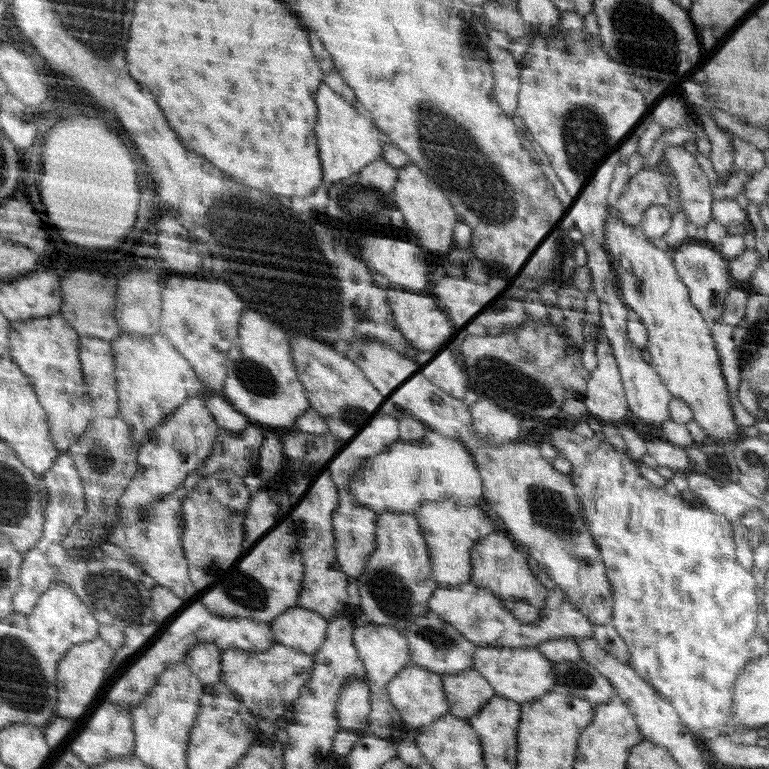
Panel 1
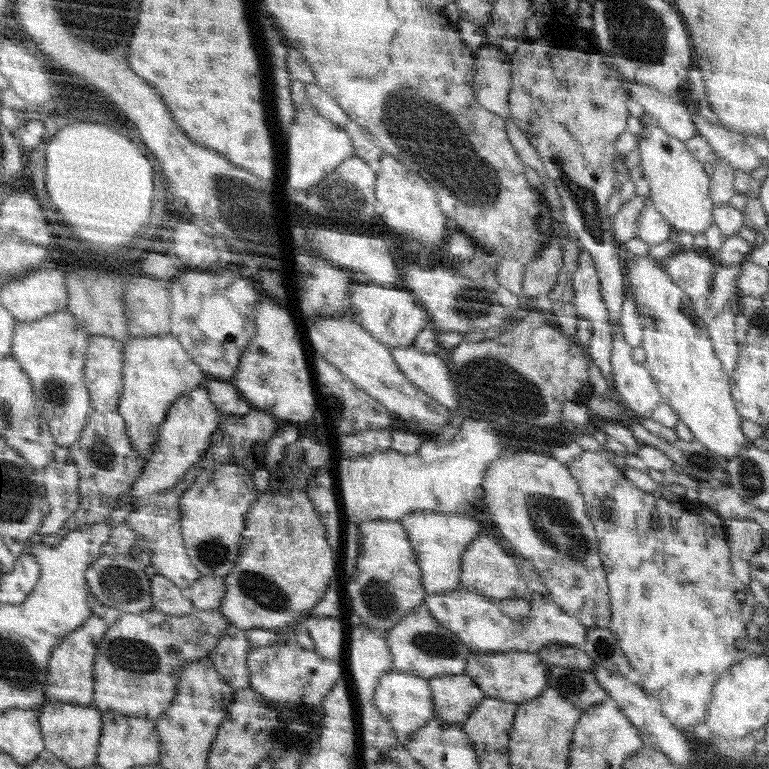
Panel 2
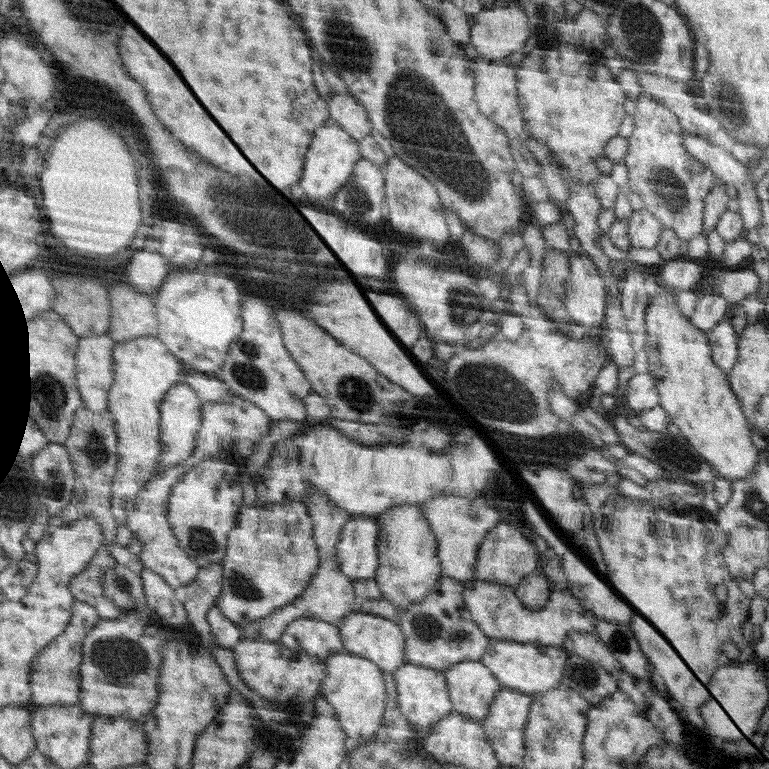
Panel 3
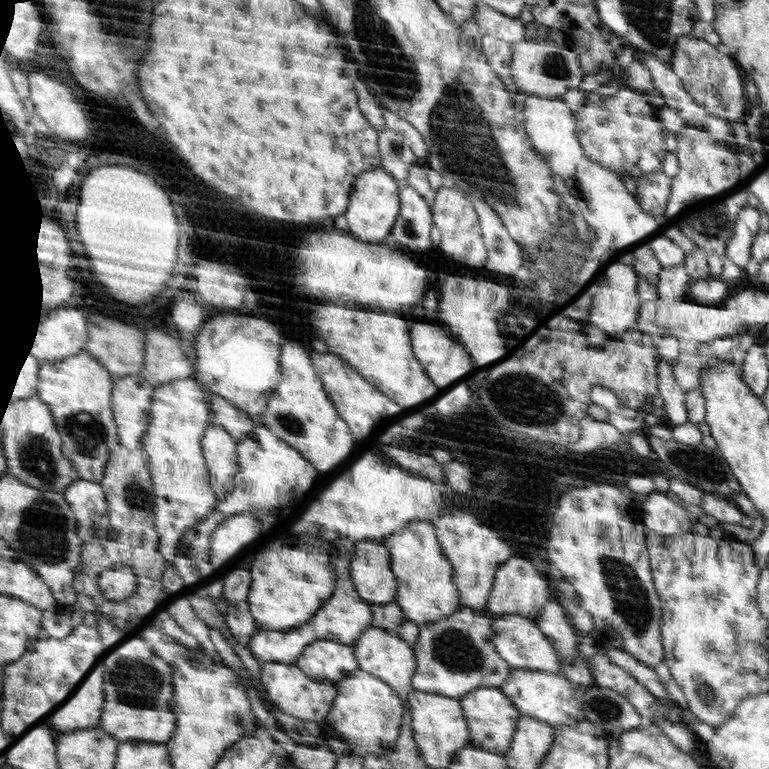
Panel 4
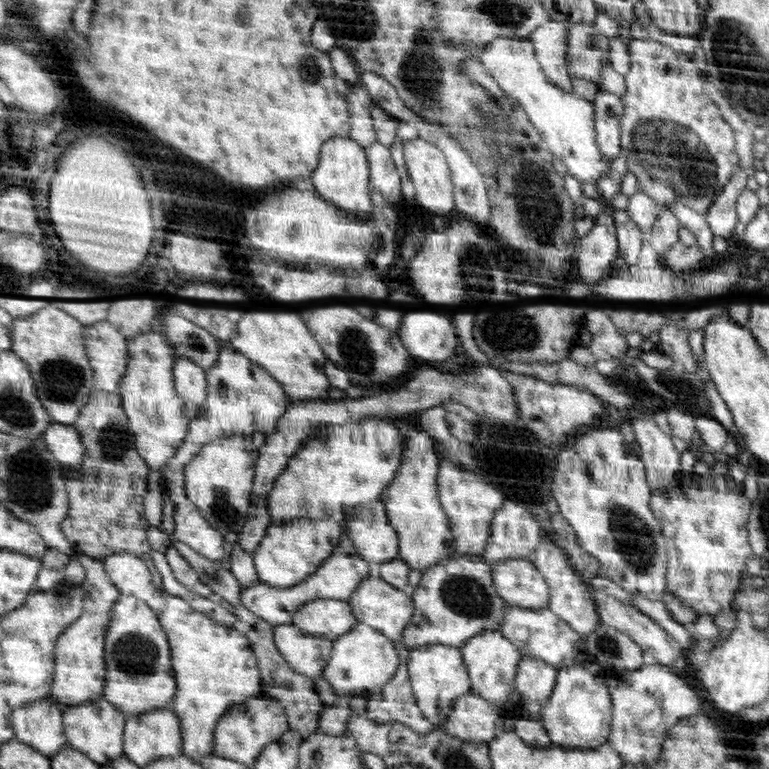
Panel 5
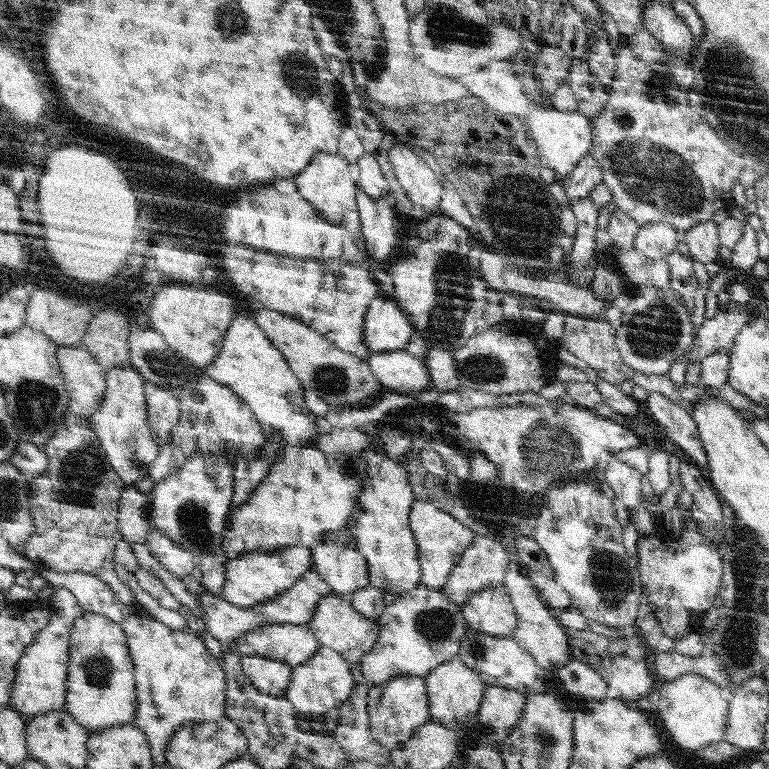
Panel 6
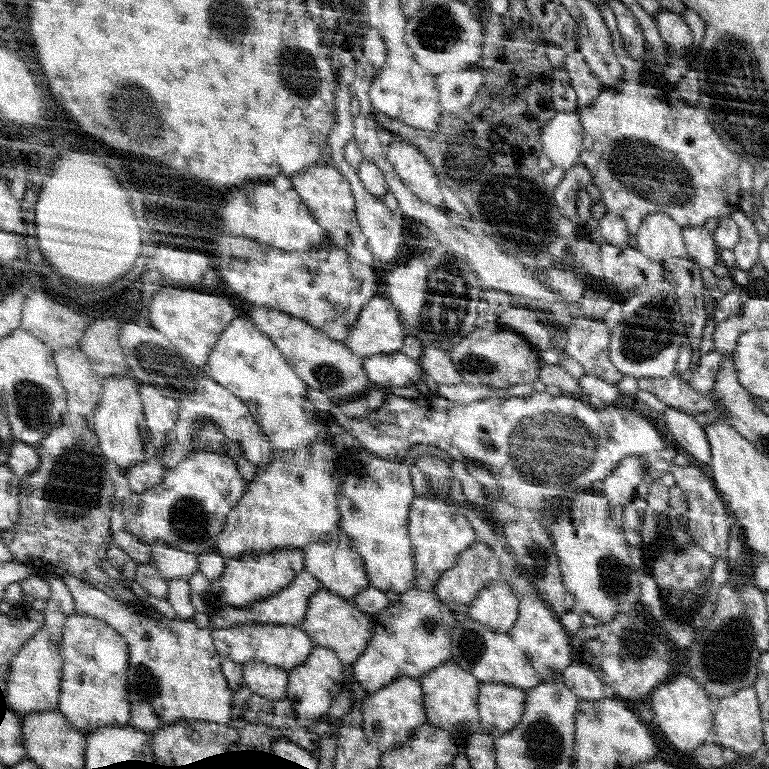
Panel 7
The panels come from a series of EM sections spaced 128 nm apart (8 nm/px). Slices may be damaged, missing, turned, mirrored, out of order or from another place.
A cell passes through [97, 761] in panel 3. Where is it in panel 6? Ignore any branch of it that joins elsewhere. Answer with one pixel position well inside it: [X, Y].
[121, 750]

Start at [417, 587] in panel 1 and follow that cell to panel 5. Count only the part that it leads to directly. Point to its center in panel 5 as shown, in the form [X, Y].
[412, 504]

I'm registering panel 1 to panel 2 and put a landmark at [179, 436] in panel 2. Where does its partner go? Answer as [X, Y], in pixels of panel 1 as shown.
[174, 441]

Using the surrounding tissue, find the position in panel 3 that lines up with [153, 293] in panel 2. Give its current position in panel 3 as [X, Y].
[141, 292]

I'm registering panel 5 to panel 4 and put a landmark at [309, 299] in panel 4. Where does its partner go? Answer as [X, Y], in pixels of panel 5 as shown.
[281, 265]

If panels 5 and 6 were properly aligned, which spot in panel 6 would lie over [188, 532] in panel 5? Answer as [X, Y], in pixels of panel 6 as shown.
[160, 553]

